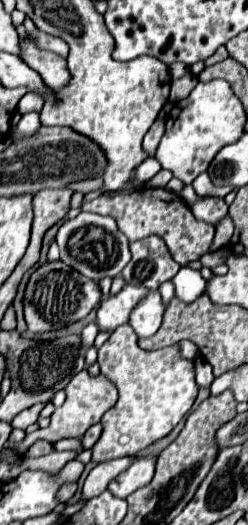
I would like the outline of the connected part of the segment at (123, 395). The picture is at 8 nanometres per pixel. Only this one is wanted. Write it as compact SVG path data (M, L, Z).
M130 325L118 327L98 349L98 365L102 375L116 385L120 397L102 417L102 435L92 447L94 463L136 455L154 441L166 437L192 409L198 395L194 363L180 357L176 345L156 351L142 349Z

